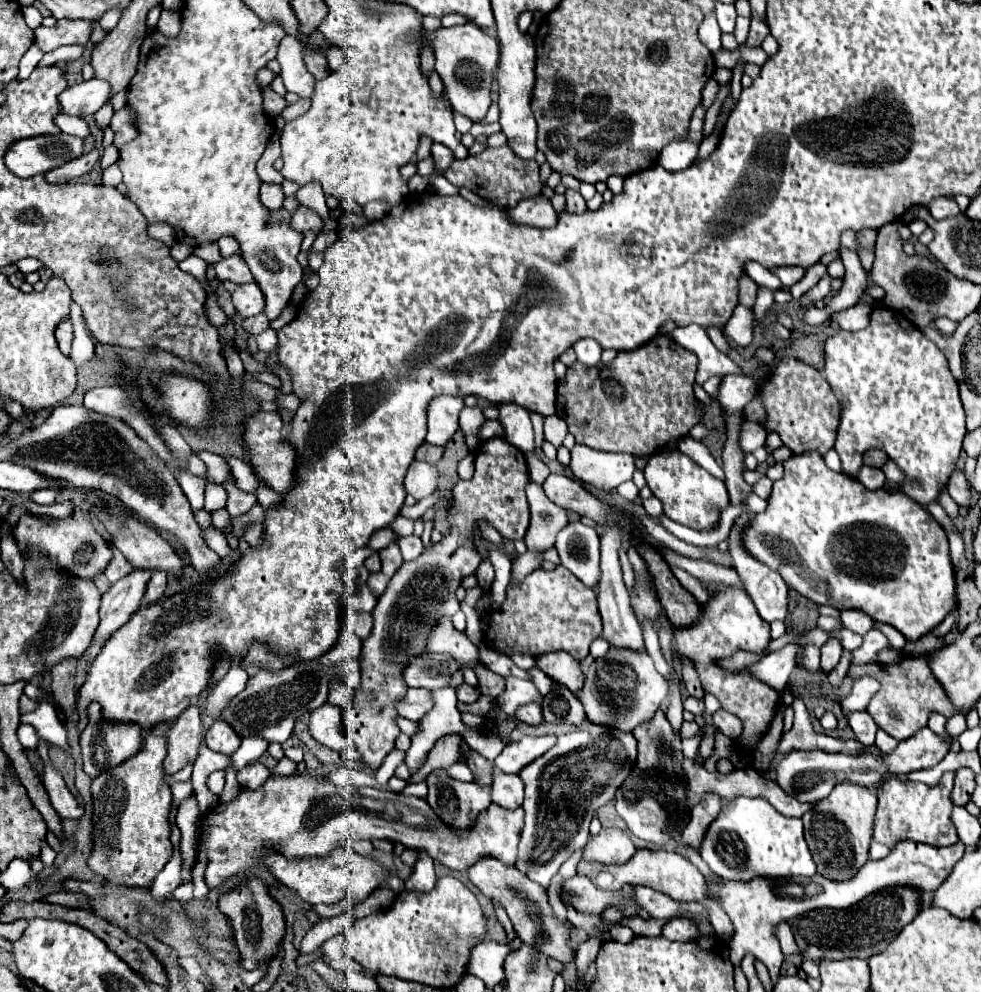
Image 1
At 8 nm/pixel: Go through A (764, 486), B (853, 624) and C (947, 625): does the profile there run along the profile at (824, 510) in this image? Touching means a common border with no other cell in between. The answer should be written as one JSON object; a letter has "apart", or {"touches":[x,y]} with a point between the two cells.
{"A":{"touches":[771,491]},"B":{"touches":[862,613]},"C":{"touches":[943,619]}}

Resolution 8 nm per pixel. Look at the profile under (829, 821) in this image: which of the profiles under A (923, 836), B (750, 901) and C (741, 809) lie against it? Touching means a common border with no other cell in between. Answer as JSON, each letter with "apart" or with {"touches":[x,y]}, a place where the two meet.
{"A":{"touches":[875,812]},"B":{"touches":[842,879]},"C":{"touches":[808,846]}}

